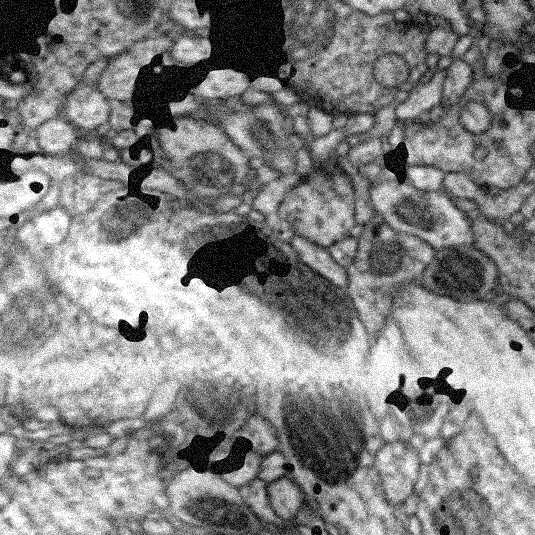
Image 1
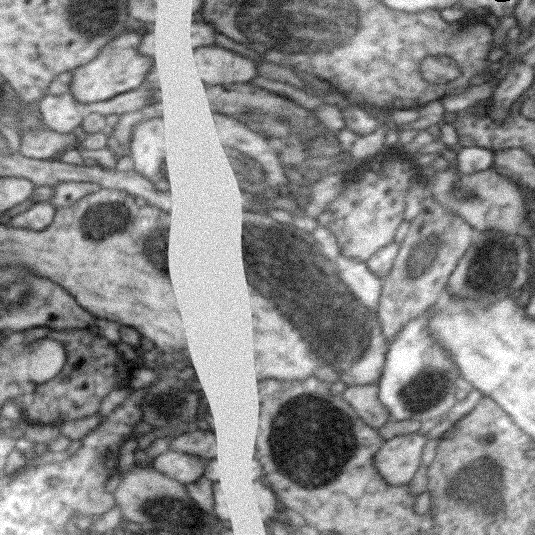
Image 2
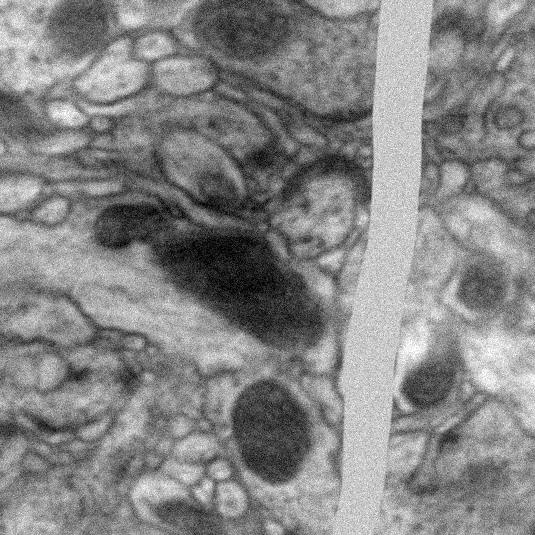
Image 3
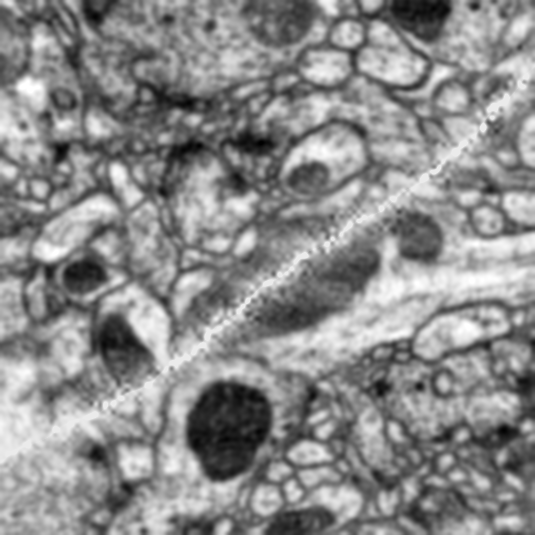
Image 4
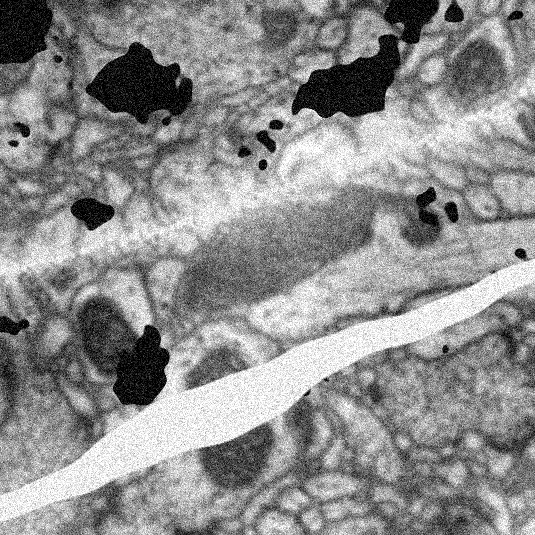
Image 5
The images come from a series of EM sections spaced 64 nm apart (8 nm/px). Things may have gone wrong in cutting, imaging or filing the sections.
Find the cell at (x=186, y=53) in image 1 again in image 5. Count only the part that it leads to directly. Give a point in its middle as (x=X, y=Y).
(x=333, y=33)

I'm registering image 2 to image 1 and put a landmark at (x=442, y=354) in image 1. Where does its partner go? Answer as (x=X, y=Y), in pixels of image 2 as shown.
(x=469, y=352)

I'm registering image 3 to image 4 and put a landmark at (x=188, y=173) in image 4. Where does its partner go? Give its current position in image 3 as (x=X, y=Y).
(x=340, y=181)

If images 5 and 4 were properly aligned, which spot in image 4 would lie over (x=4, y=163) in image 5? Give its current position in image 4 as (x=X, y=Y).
(x=15, y=163)

